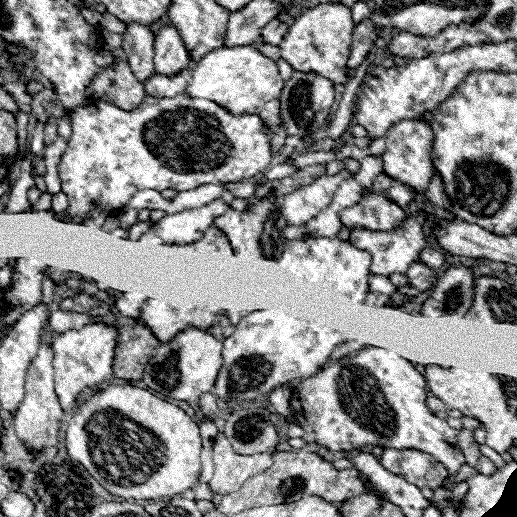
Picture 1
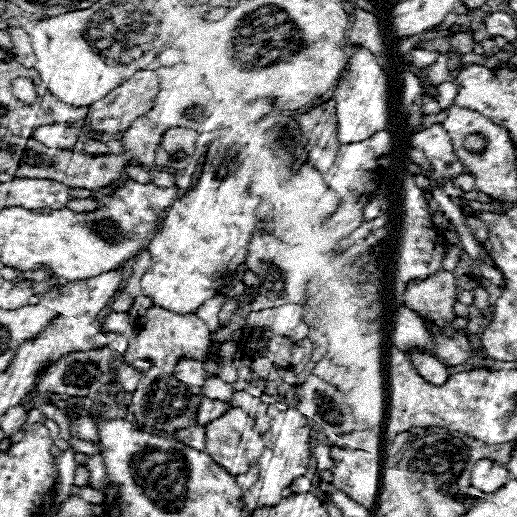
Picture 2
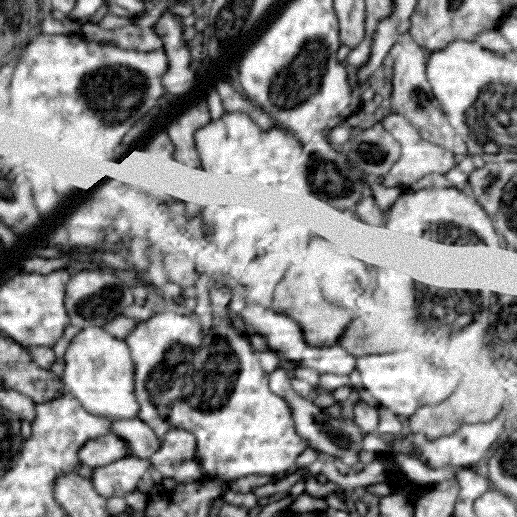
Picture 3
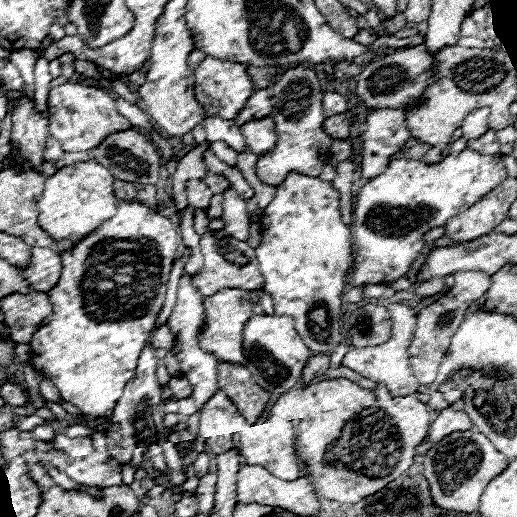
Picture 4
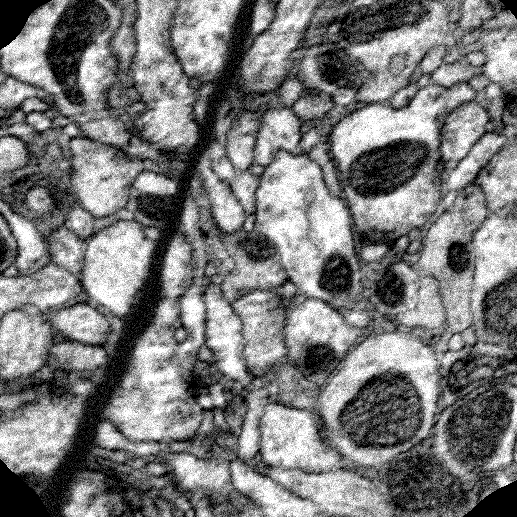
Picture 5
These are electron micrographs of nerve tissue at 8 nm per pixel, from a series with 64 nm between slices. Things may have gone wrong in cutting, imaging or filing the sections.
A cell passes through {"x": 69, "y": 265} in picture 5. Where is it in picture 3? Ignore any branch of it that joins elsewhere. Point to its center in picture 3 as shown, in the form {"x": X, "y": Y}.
{"x": 5, "y": 359}

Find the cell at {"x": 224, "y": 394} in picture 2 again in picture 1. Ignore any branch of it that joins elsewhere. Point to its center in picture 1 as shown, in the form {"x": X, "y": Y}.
{"x": 374, "y": 211}

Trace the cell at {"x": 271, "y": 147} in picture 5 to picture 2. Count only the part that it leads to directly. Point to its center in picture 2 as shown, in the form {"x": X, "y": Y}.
{"x": 170, "y": 392}

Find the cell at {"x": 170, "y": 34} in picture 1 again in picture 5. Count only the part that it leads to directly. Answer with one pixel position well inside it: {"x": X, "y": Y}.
{"x": 84, "y": 323}

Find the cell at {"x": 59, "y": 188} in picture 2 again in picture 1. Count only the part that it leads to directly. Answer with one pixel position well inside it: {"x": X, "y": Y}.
{"x": 419, "y": 468}

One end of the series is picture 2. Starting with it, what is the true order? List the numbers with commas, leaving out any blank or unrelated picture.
2, 4, 3, 1, 5

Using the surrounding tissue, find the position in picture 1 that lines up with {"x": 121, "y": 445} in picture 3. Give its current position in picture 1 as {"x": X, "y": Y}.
{"x": 167, "y": 62}

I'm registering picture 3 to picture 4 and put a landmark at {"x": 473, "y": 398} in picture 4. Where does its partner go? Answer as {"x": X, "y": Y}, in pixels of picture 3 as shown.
{"x": 483, "y": 154}

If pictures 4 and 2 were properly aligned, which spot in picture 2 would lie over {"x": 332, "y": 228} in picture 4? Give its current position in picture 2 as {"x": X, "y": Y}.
{"x": 163, "y": 250}

